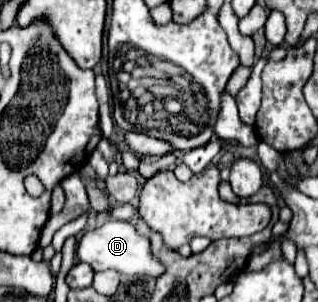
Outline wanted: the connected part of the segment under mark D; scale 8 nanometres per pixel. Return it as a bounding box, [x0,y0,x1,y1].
[77,220,165,278]

